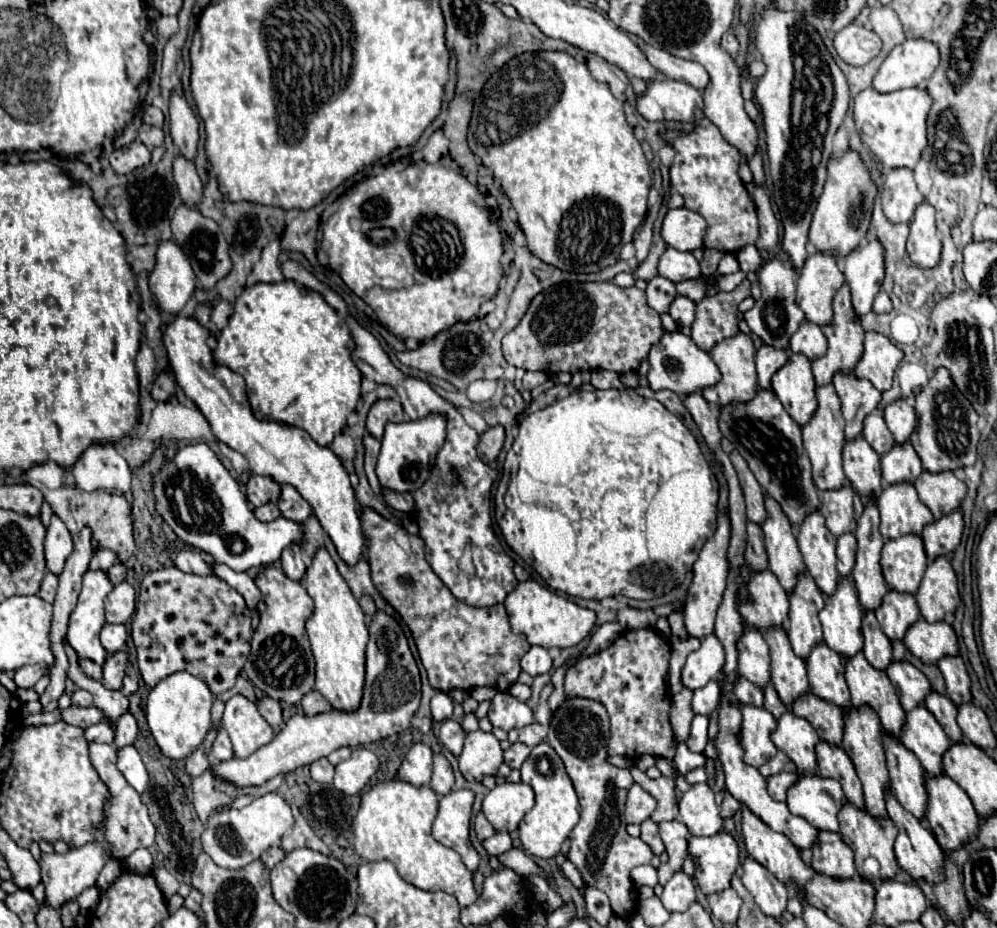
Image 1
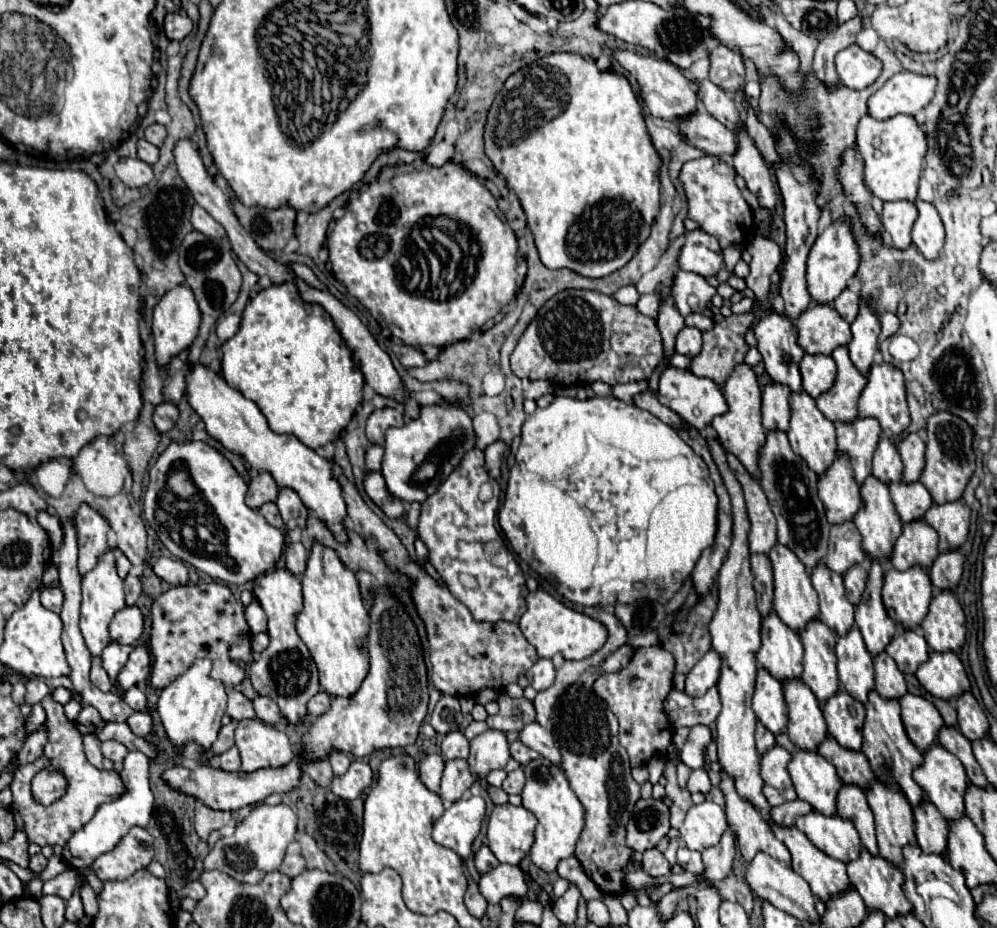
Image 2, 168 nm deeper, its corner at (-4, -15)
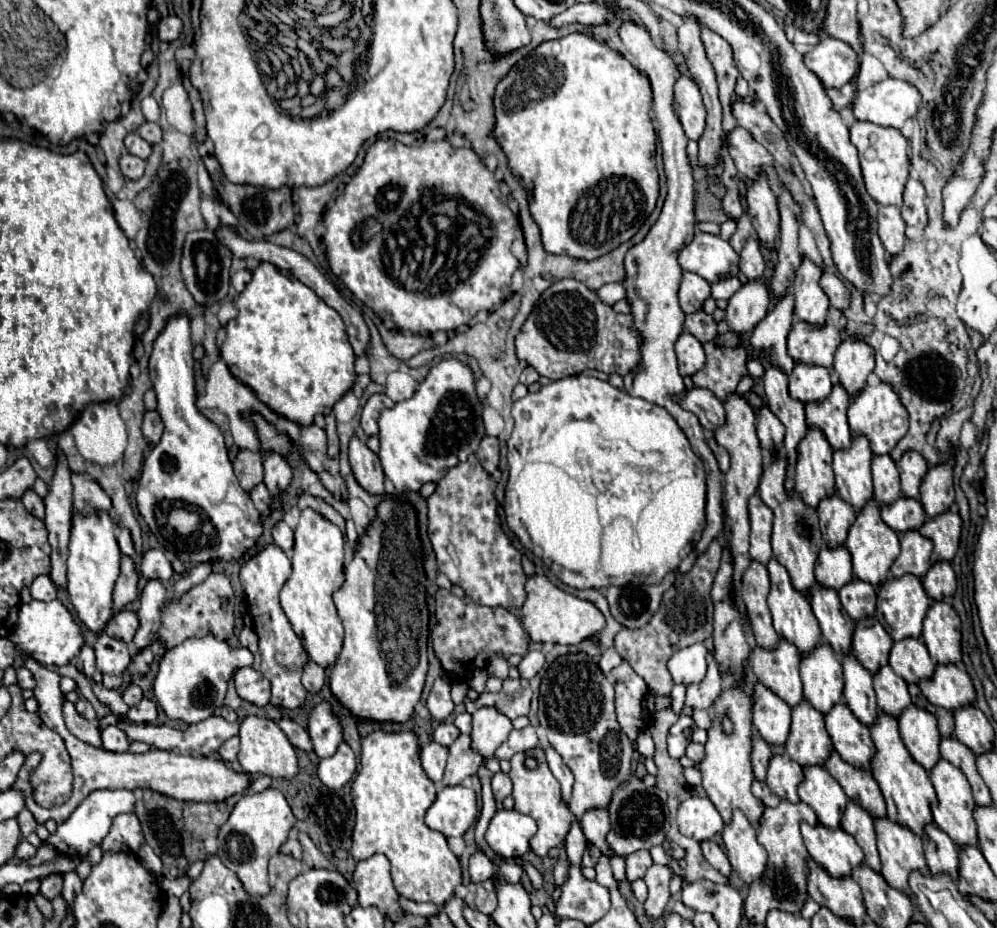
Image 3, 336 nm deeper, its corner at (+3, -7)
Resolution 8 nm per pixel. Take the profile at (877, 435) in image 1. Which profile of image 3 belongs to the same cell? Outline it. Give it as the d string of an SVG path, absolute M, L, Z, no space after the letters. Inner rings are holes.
M880 455L872 459L872 475L874 475L874 499L878 507L892 505L900 497L900 475L890 455Z

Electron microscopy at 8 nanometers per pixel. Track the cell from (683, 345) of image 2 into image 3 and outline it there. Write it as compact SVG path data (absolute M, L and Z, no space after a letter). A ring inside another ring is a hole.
M682 333L676 341L676 355L678 355L678 369L680 375L694 375L704 367L704 349L698 339L692 339L692 335Z

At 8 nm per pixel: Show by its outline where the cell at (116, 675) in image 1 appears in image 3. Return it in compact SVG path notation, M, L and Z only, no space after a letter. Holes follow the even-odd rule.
M152 579L140 593L140 609L138 609L138 619L140 619L140 629L134 637L136 647L144 649L154 637L156 631L160 629L160 613L164 607L164 601L168 599L168 591L162 585L162 581Z

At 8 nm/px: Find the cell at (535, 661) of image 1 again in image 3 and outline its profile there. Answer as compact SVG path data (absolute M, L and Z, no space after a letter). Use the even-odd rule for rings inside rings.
M530 651L522 659L522 663L518 665L518 671L520 671L520 677L532 679L542 667L544 667L544 653L542 651Z

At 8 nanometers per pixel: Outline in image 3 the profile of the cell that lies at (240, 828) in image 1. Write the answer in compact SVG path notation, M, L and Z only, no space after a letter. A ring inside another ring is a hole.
M268 787L262 793L242 795L240 801L234 805L228 821L218 833L218 857L228 869L232 869L240 877L248 895L268 895L268 859L278 853L294 823L296 819L290 811L288 801L274 787Z

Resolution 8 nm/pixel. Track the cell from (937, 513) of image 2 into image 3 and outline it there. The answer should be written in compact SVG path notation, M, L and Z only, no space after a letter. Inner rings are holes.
M954 509L938 515L936 519L928 519L922 525L920 535L928 537L934 543L932 563L954 559L960 543L960 529L962 529L962 519Z

